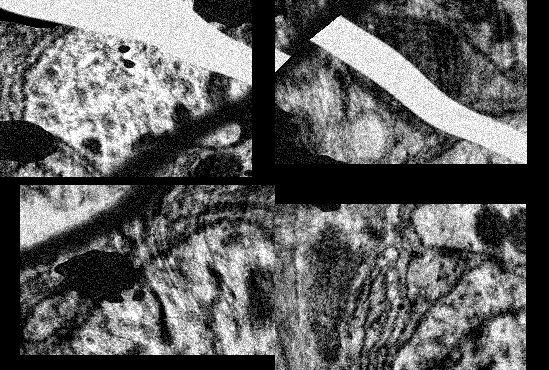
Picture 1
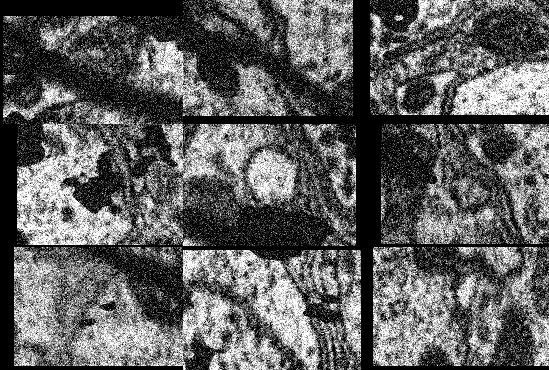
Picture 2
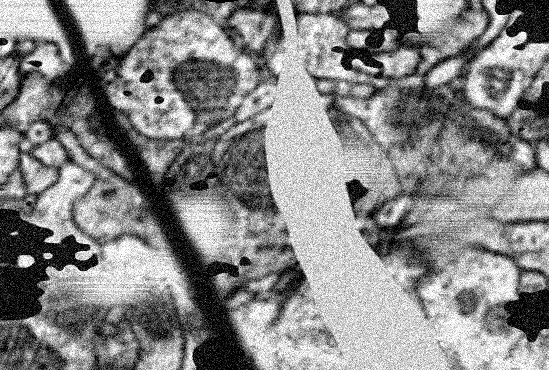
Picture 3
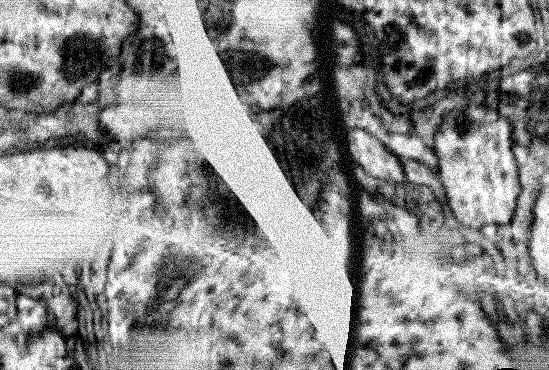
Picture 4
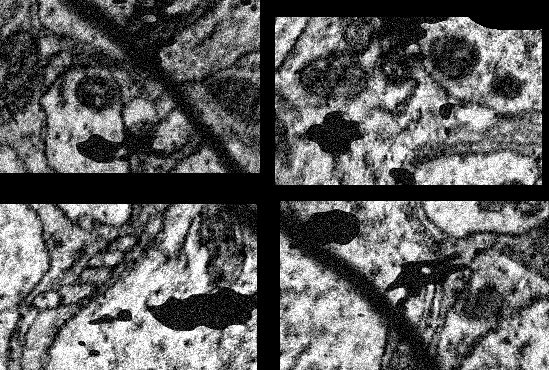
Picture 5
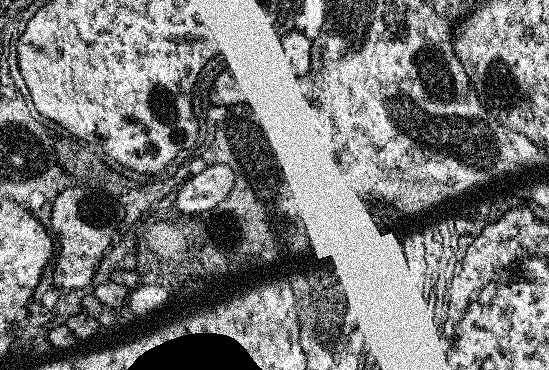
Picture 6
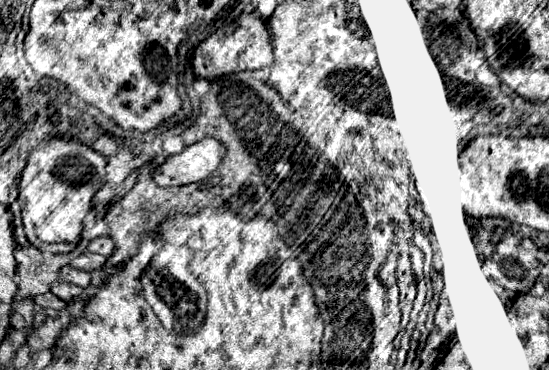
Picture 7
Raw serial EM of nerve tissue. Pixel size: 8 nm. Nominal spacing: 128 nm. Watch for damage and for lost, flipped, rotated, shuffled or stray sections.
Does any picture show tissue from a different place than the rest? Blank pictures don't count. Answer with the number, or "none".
3

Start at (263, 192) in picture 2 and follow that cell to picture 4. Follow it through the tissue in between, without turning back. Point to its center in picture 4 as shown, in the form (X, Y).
(379, 162)

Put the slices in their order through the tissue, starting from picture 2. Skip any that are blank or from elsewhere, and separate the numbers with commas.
2, 1, 6, 7, 4, 5

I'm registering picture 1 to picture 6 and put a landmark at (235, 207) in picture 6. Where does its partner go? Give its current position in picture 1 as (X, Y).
(237, 152)

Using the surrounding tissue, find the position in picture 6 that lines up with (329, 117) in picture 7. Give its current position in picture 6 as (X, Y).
(376, 138)

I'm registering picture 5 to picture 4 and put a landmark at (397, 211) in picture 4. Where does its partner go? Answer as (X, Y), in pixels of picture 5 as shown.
(187, 210)

